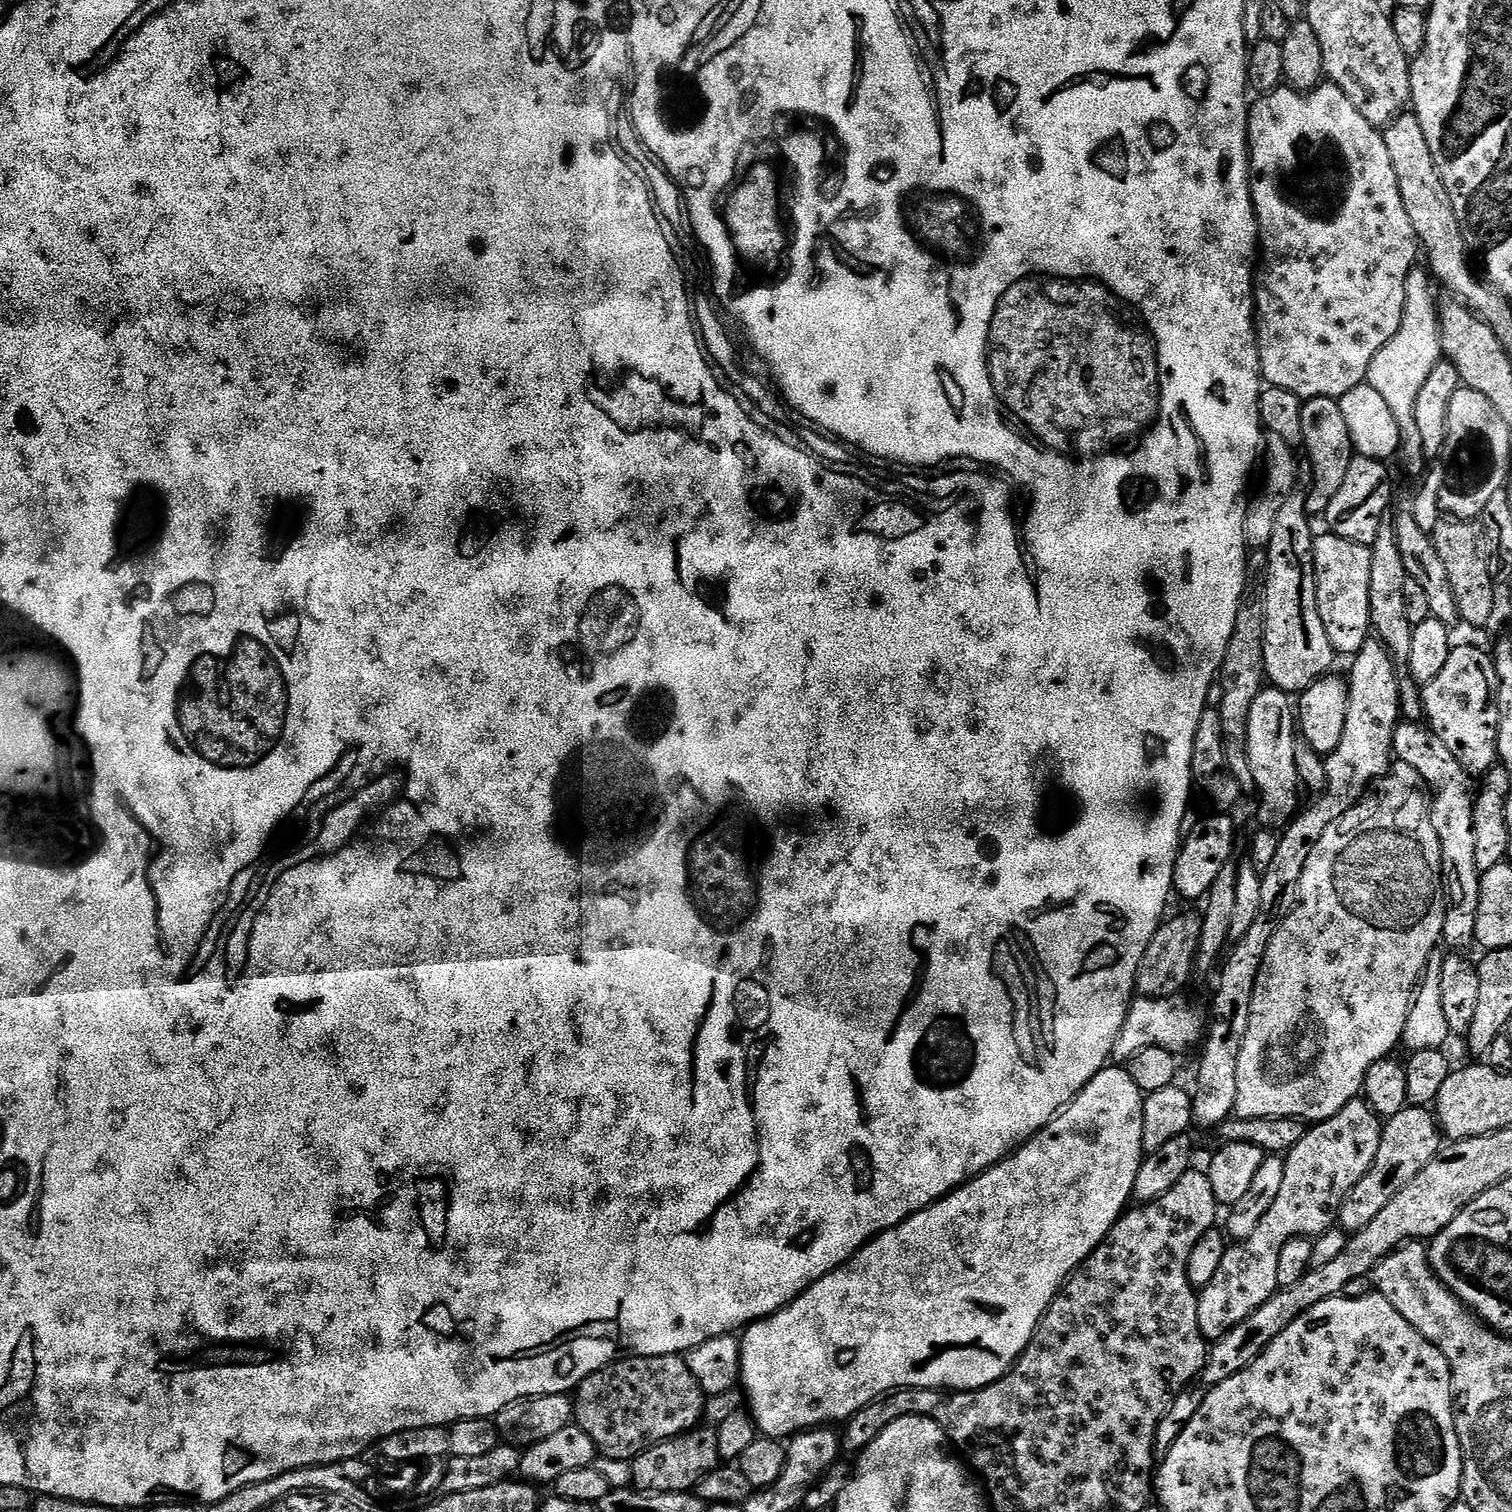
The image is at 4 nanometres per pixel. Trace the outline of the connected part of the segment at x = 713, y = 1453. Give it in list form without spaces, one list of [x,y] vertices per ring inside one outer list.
[[[700,1426],[691,1432],[683,1432],[672,1440],[655,1444],[653,1448],[647,1448],[641,1456],[631,1461],[631,1487],[637,1492],[691,1493],[721,1464],[715,1427]]]

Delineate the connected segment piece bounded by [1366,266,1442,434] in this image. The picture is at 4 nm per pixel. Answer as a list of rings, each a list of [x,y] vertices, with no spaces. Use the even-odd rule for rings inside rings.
[[[1417,266],[1412,269],[1406,280],[1406,306],[1402,316],[1402,326],[1398,330],[1398,334],[1394,334],[1394,338],[1390,338],[1390,342],[1386,342],[1386,346],[1382,350],[1378,350],[1378,354],[1374,354],[1374,362],[1370,362],[1366,381],[1370,386],[1374,386],[1374,390],[1378,390],[1378,394],[1382,394],[1382,398],[1386,398],[1386,404],[1394,410],[1394,414],[1400,419],[1401,429],[1405,433],[1410,432],[1410,434],[1416,432],[1416,418],[1422,386],[1426,386],[1426,378],[1430,378],[1434,366],[1441,363],[1442,360],[1440,308],[1438,303],[1436,304],[1435,294],[1432,293],[1432,284],[1434,285],[1433,277],[1423,267]]]

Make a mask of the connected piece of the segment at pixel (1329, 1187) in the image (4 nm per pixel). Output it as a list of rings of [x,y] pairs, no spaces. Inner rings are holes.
[[[1357,1098],[1342,1106],[1330,1119],[1313,1123],[1305,1131],[1302,1142],[1287,1152],[1286,1174],[1274,1206],[1262,1214],[1262,1222],[1254,1226],[1247,1238],[1235,1241],[1226,1250],[1214,1278],[1199,1289],[1198,1326],[1205,1340],[1221,1340],[1242,1318],[1250,1318],[1262,1302],[1278,1291],[1278,1254],[1286,1242],[1315,1238],[1334,1227],[1346,1194],[1362,1182],[1378,1154],[1381,1127],[1381,1117],[1373,1112],[1371,1105]]]

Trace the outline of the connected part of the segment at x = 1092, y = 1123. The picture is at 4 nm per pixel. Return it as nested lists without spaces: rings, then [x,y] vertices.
[[[1105,1066],[1087,1086],[1078,1093],[1067,1108],[1056,1113],[1056,1117],[1038,1134],[1029,1138],[1012,1155],[988,1168],[968,1183],[931,1204],[929,1208],[916,1212],[898,1226],[876,1236],[847,1260],[840,1268],[814,1282],[791,1304],[773,1316],[765,1316],[745,1327],[742,1332],[742,1370],[740,1378],[750,1415],[756,1427],[765,1436],[791,1438],[797,1432],[809,1428],[835,1425],[835,1420],[847,1422],[852,1415],[871,1400],[879,1400],[897,1388],[935,1388],[973,1392],[991,1384],[997,1384],[1016,1365],[1016,1360],[1032,1340],[1040,1319],[1052,1304],[1056,1293],[1064,1287],[1064,1281],[1075,1272],[1076,1267],[1104,1243],[1108,1231],[1116,1225],[1122,1213],[1129,1207],[1134,1196],[1134,1182],[1138,1178],[1140,1161],[1144,1159],[1142,1142],[1142,1110],[1145,1093],[1130,1078],[1127,1067]]]

